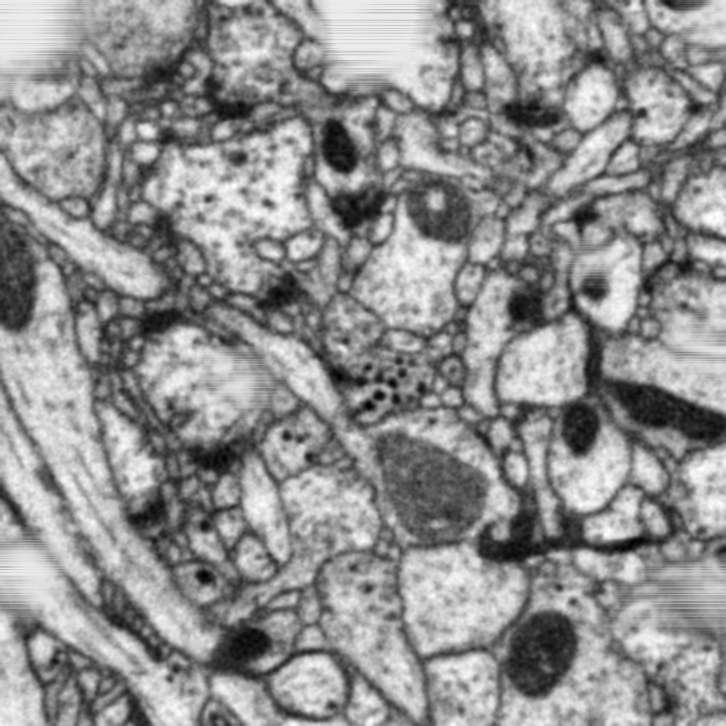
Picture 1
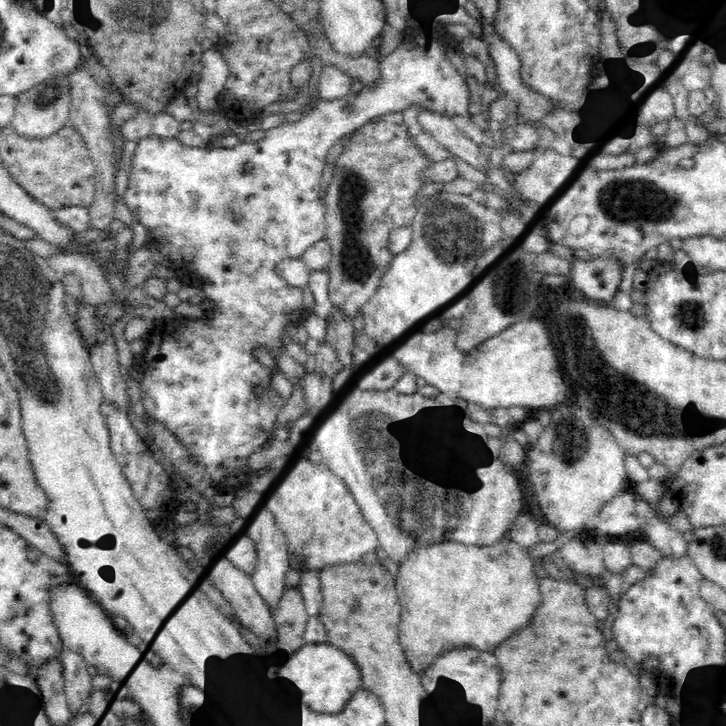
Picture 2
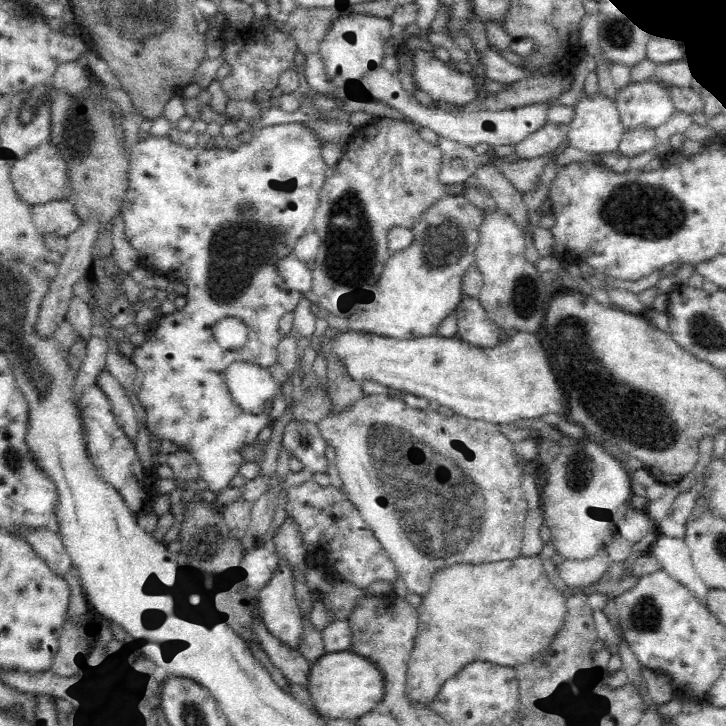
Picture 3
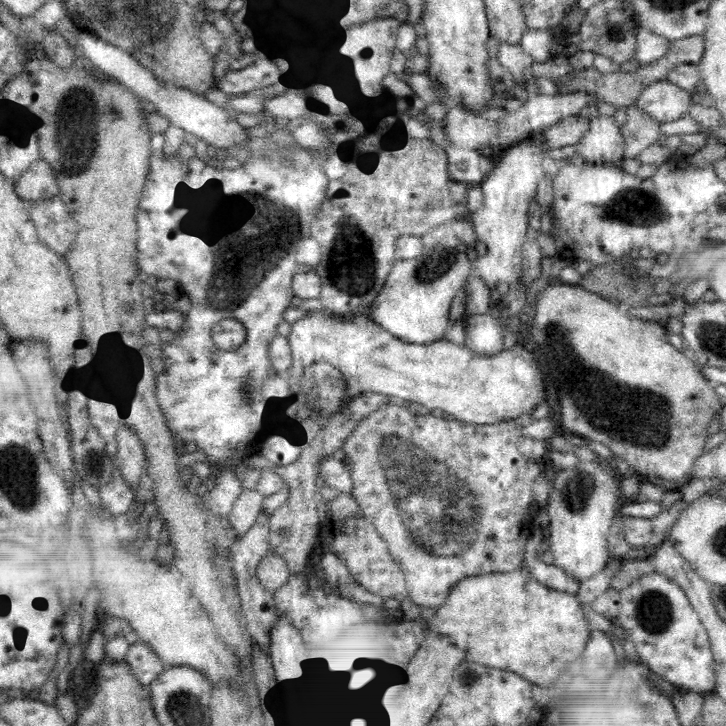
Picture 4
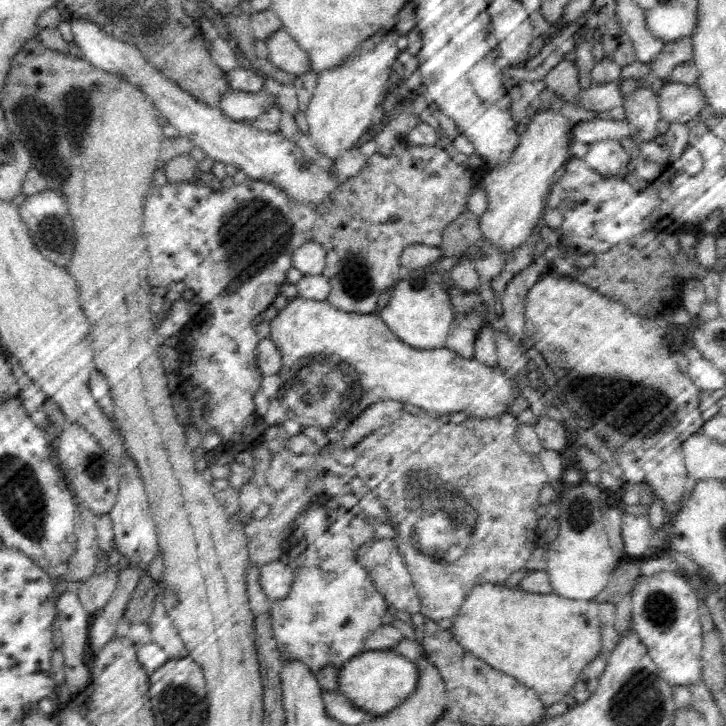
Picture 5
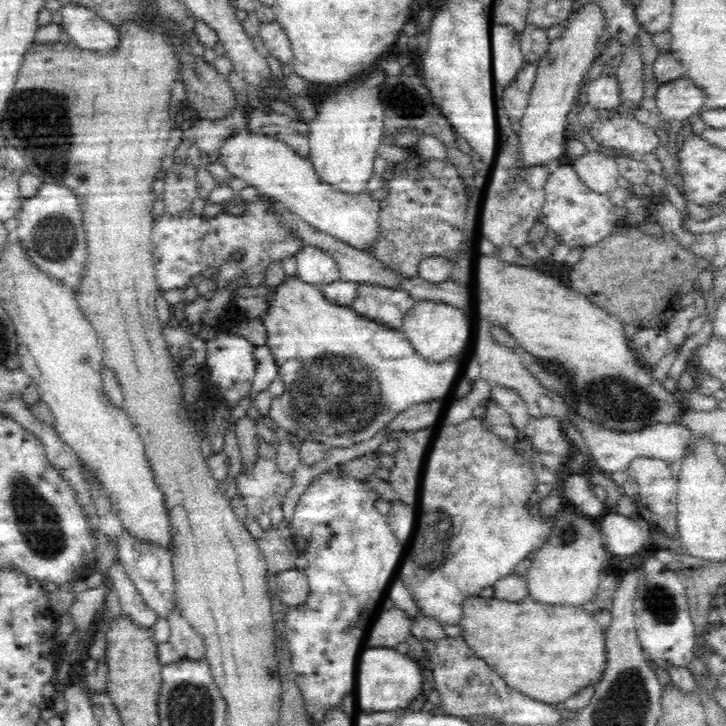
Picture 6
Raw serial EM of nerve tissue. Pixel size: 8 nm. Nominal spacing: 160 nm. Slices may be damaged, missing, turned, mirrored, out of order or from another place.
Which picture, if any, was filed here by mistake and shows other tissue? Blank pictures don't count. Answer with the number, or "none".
none

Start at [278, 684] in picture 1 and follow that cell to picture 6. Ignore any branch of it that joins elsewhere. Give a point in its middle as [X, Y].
[376, 679]

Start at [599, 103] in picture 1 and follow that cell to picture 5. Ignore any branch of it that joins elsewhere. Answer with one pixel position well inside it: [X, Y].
[610, 159]

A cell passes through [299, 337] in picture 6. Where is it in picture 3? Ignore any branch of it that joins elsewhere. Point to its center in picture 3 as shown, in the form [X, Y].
[512, 382]

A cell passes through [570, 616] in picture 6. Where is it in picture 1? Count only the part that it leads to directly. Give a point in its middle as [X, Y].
[456, 600]

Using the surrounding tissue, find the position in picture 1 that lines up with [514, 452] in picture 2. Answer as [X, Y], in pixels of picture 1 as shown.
[525, 462]

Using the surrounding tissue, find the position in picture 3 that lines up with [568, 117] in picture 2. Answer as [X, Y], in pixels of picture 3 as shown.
[557, 107]

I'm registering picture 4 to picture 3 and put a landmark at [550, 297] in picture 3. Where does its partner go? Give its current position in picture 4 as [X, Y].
[550, 297]

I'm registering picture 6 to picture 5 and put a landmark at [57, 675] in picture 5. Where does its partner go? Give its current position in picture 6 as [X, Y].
[66, 677]

